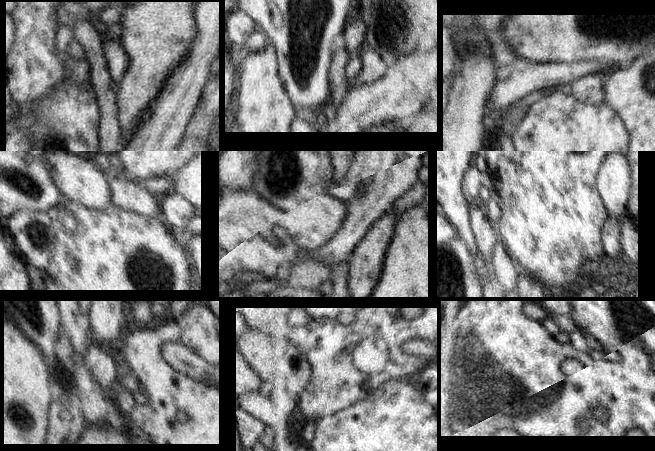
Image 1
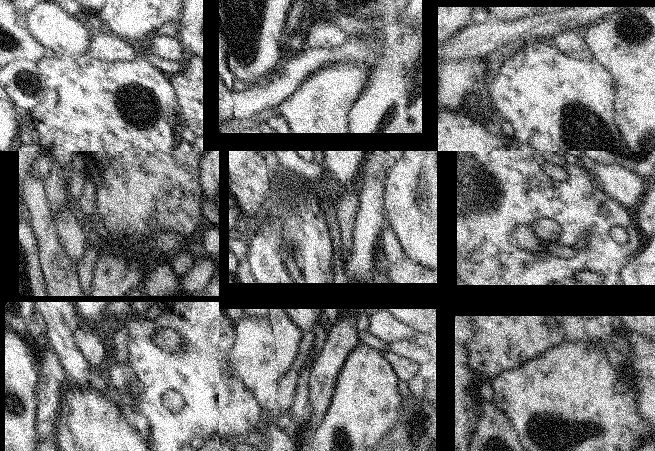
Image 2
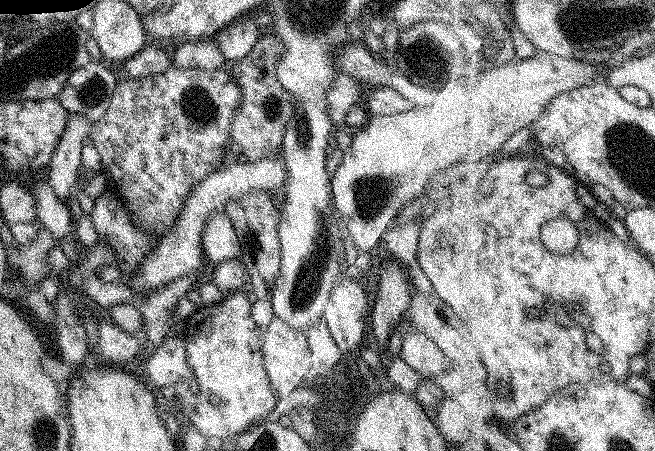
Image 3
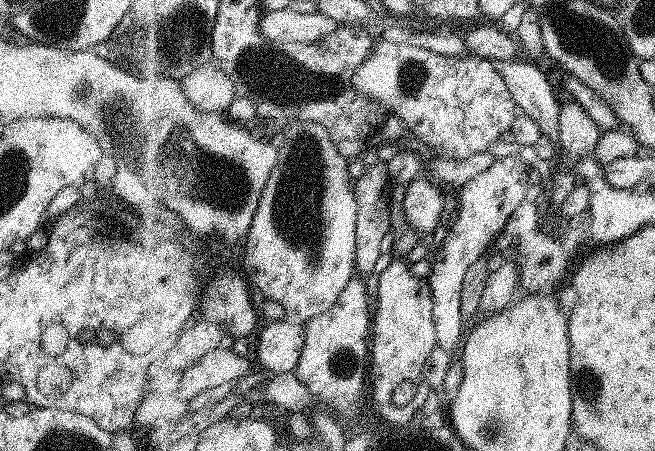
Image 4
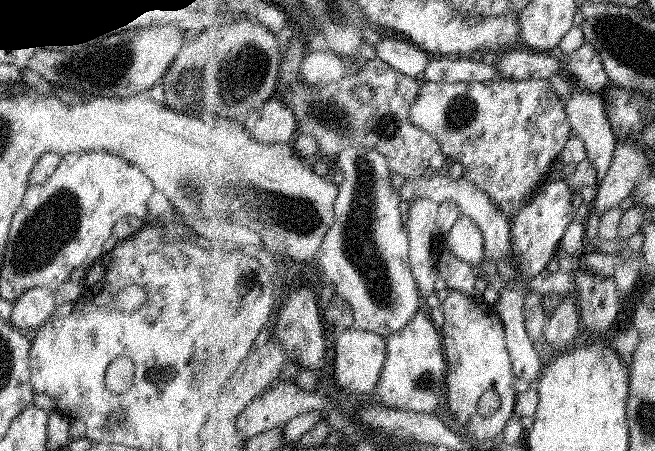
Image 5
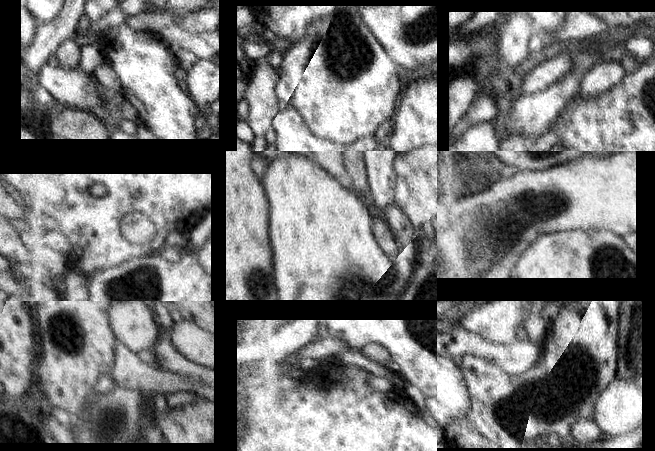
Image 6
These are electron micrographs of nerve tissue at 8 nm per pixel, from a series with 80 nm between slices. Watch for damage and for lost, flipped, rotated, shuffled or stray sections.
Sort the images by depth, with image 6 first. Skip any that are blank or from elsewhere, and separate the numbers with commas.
6, 4, 5, 3, 2, 1

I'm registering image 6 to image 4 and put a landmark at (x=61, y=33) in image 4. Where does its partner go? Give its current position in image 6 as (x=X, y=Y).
(x=549, y=152)

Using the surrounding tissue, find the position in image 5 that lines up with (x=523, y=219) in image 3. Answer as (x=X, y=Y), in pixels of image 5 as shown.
(x=164, y=276)

